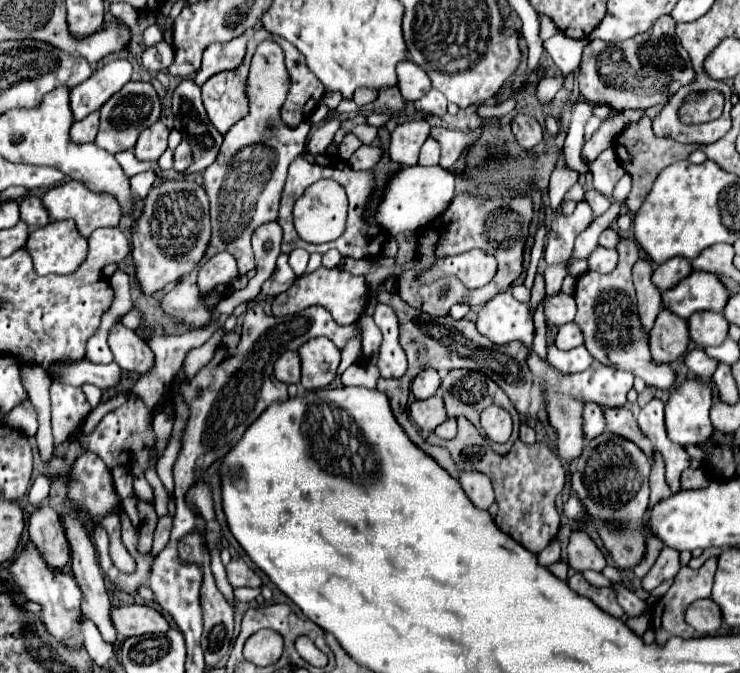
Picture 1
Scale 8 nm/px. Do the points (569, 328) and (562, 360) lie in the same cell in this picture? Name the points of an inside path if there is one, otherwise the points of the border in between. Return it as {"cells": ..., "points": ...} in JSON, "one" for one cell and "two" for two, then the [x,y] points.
{"cells":"two","points":[[559,328],[555,339],[558,349],[569,351],[574,349],[574,347],[580,347],[580,345],[584,344]]}

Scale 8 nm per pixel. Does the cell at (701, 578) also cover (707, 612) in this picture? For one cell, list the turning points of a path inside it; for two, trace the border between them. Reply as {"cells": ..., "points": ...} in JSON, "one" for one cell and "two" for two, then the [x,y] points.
{"cells":"two","points":[[696,635],[695,629],[686,623],[685,612],[694,601],[711,598]]}

